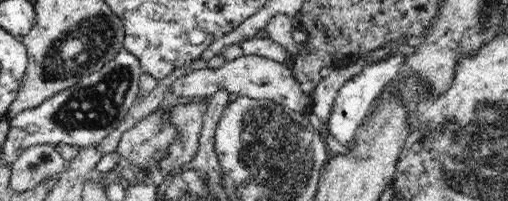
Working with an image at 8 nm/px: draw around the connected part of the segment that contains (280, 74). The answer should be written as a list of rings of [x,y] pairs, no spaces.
[[[244,54],[234,60],[227,61],[222,67],[206,67],[194,70],[188,75],[184,75],[184,77],[178,77],[172,83],[167,96],[170,99],[194,96],[209,97],[214,95],[218,89],[223,89],[229,94],[236,93],[236,95],[242,97],[272,100],[301,114],[310,112],[310,94],[305,94],[301,90],[302,86],[294,79],[294,74],[290,71],[290,67],[259,55]]]

